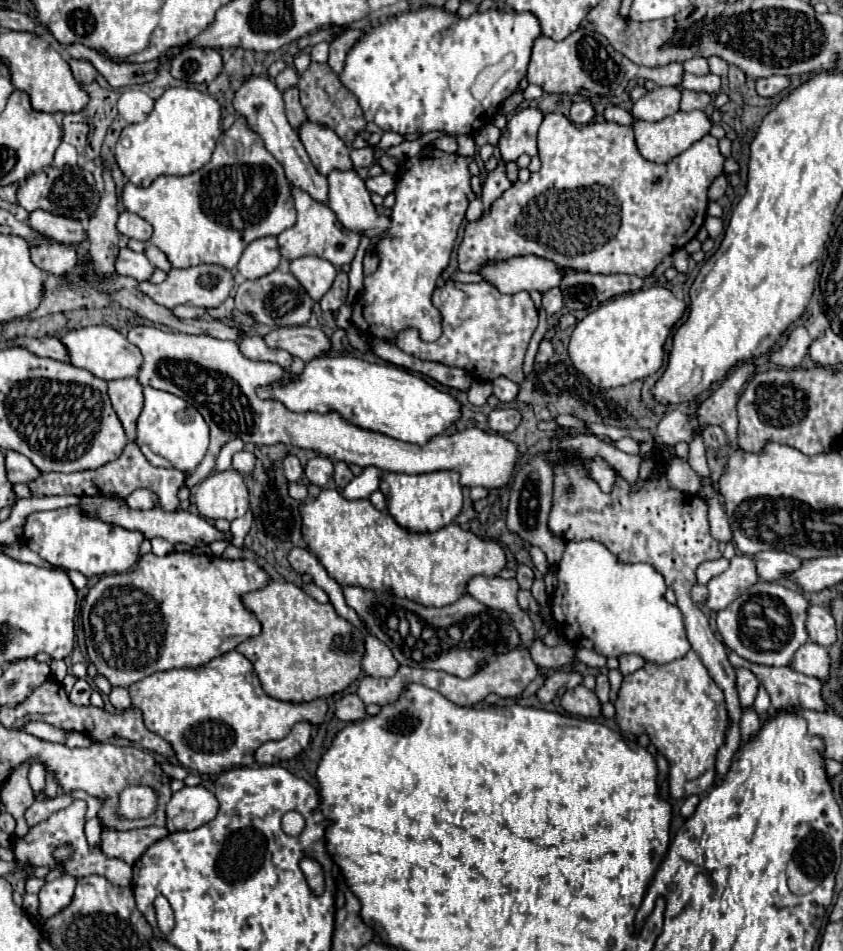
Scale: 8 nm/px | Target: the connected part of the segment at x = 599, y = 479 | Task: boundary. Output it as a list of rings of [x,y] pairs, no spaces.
[[[593,458],[593,460],[583,460],[583,466],[589,468],[591,478],[603,488],[603,492],[609,492],[613,482],[615,482],[615,470],[601,458]]]

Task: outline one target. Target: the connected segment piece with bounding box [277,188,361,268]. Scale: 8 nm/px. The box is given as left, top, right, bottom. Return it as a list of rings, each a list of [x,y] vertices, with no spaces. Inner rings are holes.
[[[293,188],[293,198],[295,198],[295,208],[297,208],[297,222],[295,222],[295,228],[289,228],[287,232],[281,232],[277,236],[281,256],[287,260],[295,260],[299,256],[319,256],[319,258],[329,260],[335,268],[351,264],[359,248],[361,236],[353,230],[343,228],[335,212],[331,212],[327,204],[313,200],[307,192]]]

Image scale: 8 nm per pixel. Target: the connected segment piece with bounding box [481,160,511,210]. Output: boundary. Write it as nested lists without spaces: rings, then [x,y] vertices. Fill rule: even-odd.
[[[501,160],[501,162],[497,164],[497,168],[495,168],[493,172],[489,172],[487,178],[485,178],[483,196],[481,196],[483,209],[489,209],[491,204],[493,204],[493,200],[499,198],[509,186],[511,186],[511,182],[509,182],[509,178],[507,178],[507,168],[505,168],[505,162]]]

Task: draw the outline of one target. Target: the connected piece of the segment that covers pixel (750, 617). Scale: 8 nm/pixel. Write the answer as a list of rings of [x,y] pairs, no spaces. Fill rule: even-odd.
[[[755,582],[747,592],[733,600],[725,610],[717,612],[717,630],[723,644],[737,652],[741,658],[765,664],[785,666],[793,660],[793,654],[809,640],[807,632],[809,600],[779,582]]]

